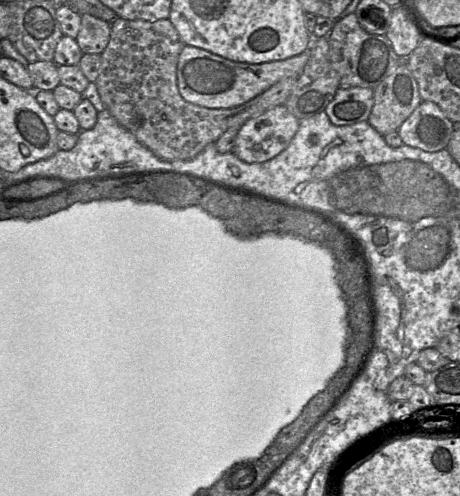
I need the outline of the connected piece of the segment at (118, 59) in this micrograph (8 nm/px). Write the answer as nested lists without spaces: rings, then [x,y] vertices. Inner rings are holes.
[[[116,17],[111,22],[108,45],[101,53],[101,66],[95,81],[106,110],[136,139],[157,157],[167,160],[189,160],[209,143],[216,142],[229,128],[241,127],[248,119],[285,103],[298,78],[283,78],[250,101],[228,109],[212,109],[187,102],[177,86],[177,64],[185,43],[169,19],[156,21],[129,20]]]

